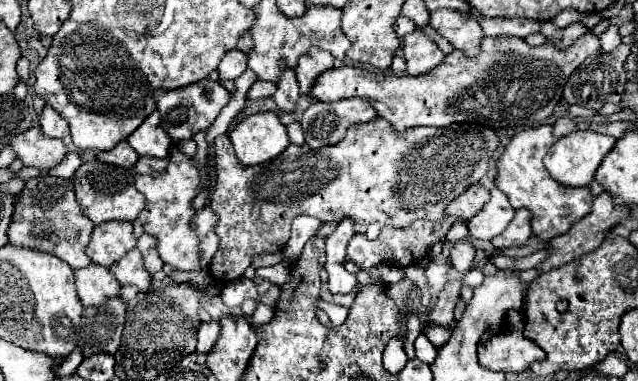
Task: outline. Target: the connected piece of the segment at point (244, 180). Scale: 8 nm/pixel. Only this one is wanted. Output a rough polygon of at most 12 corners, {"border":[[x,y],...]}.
{"border":[[481,125],[349,127],[247,167],[215,139],[209,273],[281,251],[297,215],[443,219],[487,173]]}

